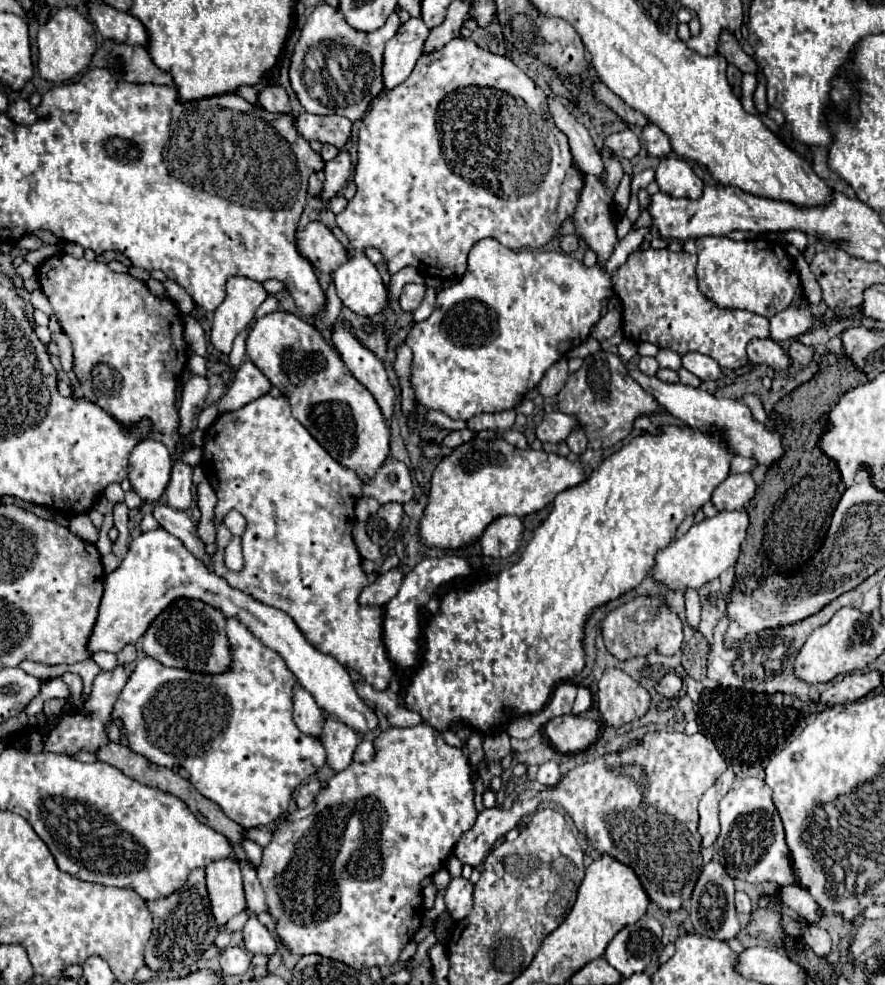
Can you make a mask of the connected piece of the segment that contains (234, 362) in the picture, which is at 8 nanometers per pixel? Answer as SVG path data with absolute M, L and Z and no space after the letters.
M252 323L234 341L234 347L232 347L232 353L230 353L230 369L232 371L236 371L242 365L242 361L244 361L244 355L246 355L246 339L250 335L250 329L252 329Z

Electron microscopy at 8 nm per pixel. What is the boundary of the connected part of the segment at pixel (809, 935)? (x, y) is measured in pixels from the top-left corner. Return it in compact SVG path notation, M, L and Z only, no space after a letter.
M806 927L804 939L808 943L808 947L816 953L816 955L826 955L830 951L830 937L826 931L818 929L818 927Z

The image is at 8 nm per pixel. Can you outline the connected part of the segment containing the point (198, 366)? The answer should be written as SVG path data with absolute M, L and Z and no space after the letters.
M192 355L188 359L187 367L192 371L192 373L206 377L207 375L207 367L206 367L206 360L198 355Z

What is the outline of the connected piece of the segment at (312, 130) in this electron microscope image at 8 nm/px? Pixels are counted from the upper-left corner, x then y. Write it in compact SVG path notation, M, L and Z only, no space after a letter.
M302 113L300 117L296 117L294 127L298 135L302 135L306 141L322 141L322 143L328 141L336 149L344 149L352 129L346 117L340 117L340 115L320 117L310 113Z

